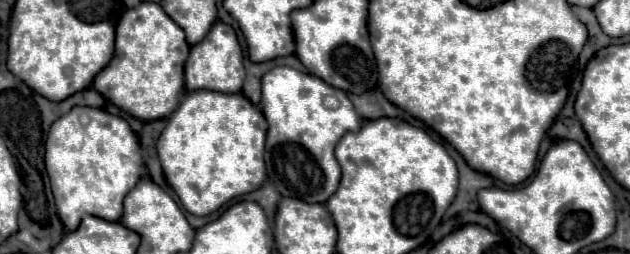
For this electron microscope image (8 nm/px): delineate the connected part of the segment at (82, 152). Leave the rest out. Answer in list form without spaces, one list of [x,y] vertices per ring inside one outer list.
[[[75,106],[71,112],[67,112],[67,116],[55,120],[47,136],[45,168],[47,168],[49,182],[53,180],[51,192],[55,196],[57,214],[66,232],[73,232],[79,226],[83,214],[91,214],[109,222],[119,222],[123,214],[123,198],[139,182],[143,172],[143,158],[139,154],[139,140],[135,132],[129,128],[129,124],[123,118],[105,111],[105,108],[99,110],[99,108]]]

